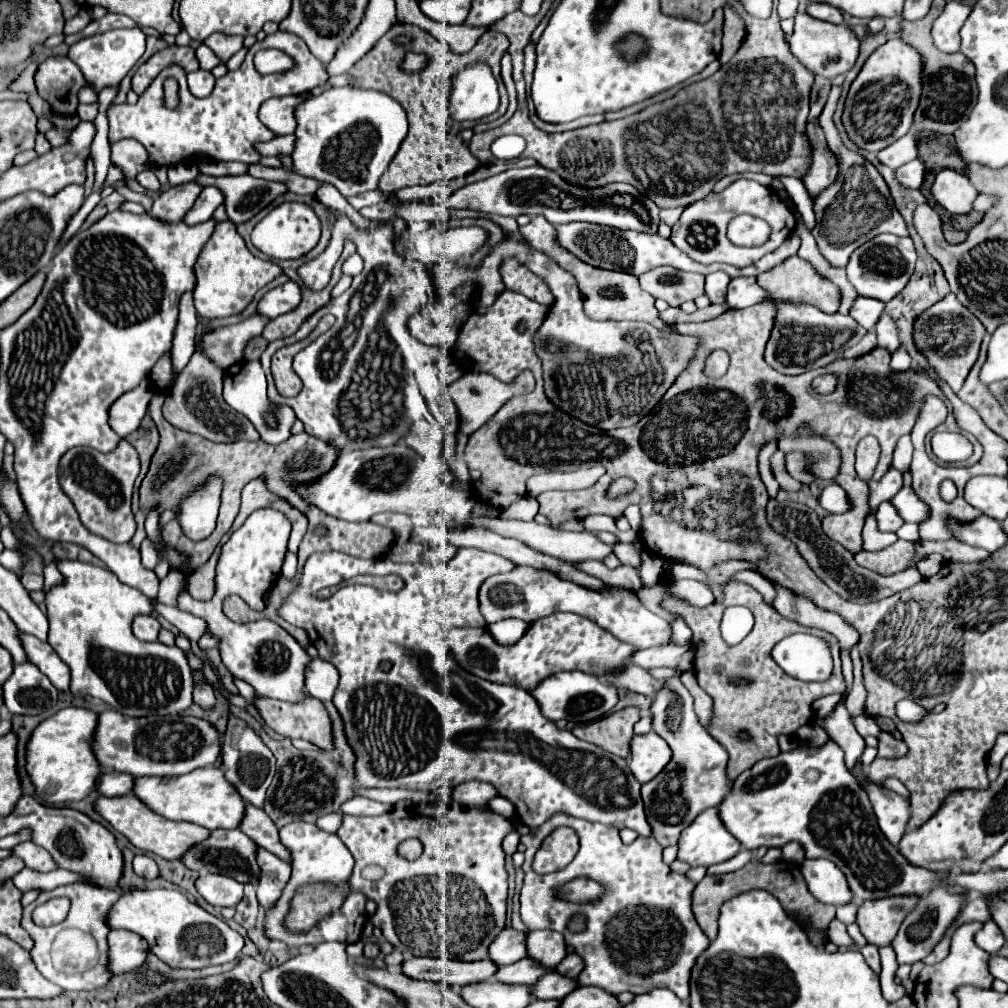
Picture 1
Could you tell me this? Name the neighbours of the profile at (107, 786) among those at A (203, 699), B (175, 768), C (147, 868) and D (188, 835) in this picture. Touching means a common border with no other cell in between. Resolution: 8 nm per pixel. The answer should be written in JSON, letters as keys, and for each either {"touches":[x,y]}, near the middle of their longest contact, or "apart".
{"A":"apart","B":{"touches":[121,772]},"C":"apart","D":{"touches":[117,796]}}

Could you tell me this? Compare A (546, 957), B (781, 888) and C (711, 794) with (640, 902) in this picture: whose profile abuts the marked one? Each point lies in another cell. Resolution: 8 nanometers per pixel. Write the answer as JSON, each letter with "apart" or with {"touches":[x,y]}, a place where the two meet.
{"A":{"touches":[554,931]},"B":{"touches":[694,915]},"C":{"touches":[657,841]}}

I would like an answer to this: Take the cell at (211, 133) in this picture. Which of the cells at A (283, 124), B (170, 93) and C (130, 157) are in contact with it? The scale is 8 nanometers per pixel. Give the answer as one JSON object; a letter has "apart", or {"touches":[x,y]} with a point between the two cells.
{"A":{"touches":[268,99]},"B":{"touches":[178,95]},"C":{"touches":[138,143]}}

